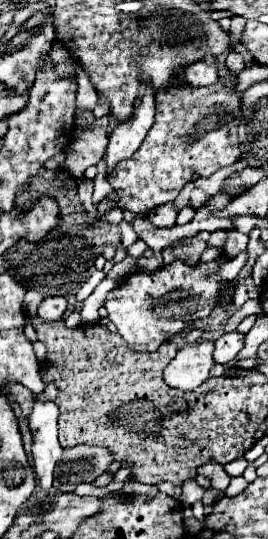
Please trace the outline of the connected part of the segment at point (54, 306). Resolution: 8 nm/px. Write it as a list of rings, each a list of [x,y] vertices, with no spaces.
[[[46,297],[38,307],[38,317],[44,321],[58,321],[62,319],[68,303],[64,297]]]

